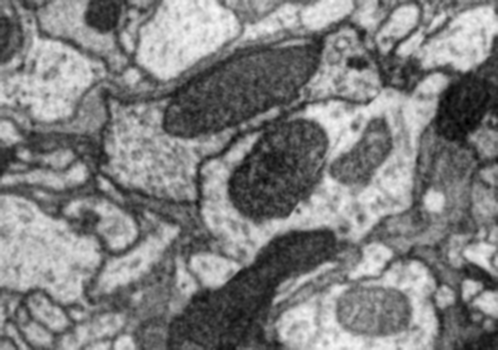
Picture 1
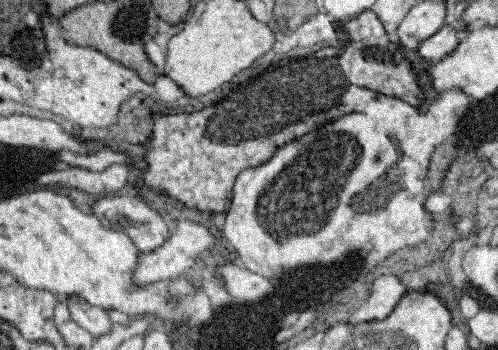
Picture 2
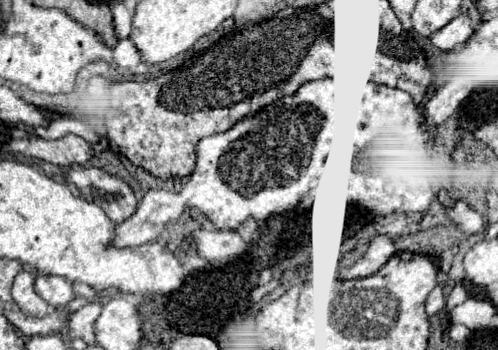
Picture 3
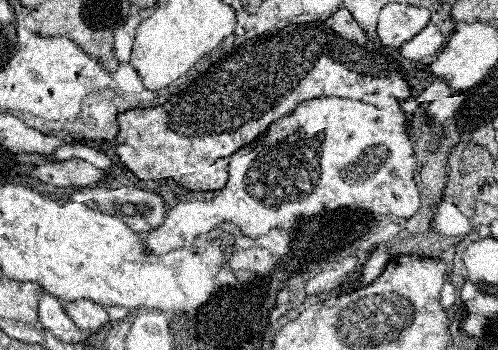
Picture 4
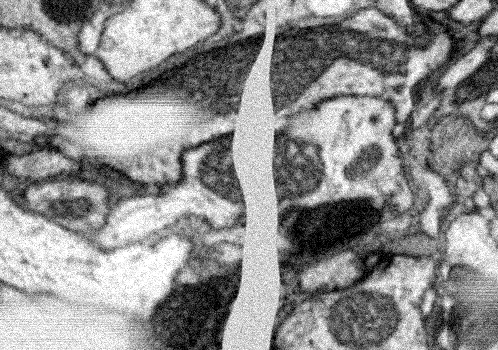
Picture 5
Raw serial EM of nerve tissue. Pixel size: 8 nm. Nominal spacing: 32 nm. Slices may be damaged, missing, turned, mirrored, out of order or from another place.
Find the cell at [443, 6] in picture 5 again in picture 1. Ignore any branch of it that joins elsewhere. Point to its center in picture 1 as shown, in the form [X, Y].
[405, 19]

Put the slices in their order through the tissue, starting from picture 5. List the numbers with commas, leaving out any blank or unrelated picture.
5, 4, 3, 2, 1

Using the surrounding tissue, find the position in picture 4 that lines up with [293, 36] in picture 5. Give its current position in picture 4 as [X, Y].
[291, 32]

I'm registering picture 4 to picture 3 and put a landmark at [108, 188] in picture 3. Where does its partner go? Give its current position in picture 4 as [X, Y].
[130, 202]

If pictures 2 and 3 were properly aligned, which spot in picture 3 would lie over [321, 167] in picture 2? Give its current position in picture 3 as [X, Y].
[285, 131]

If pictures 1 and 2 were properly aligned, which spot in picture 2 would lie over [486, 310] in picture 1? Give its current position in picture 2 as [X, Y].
[482, 333]

